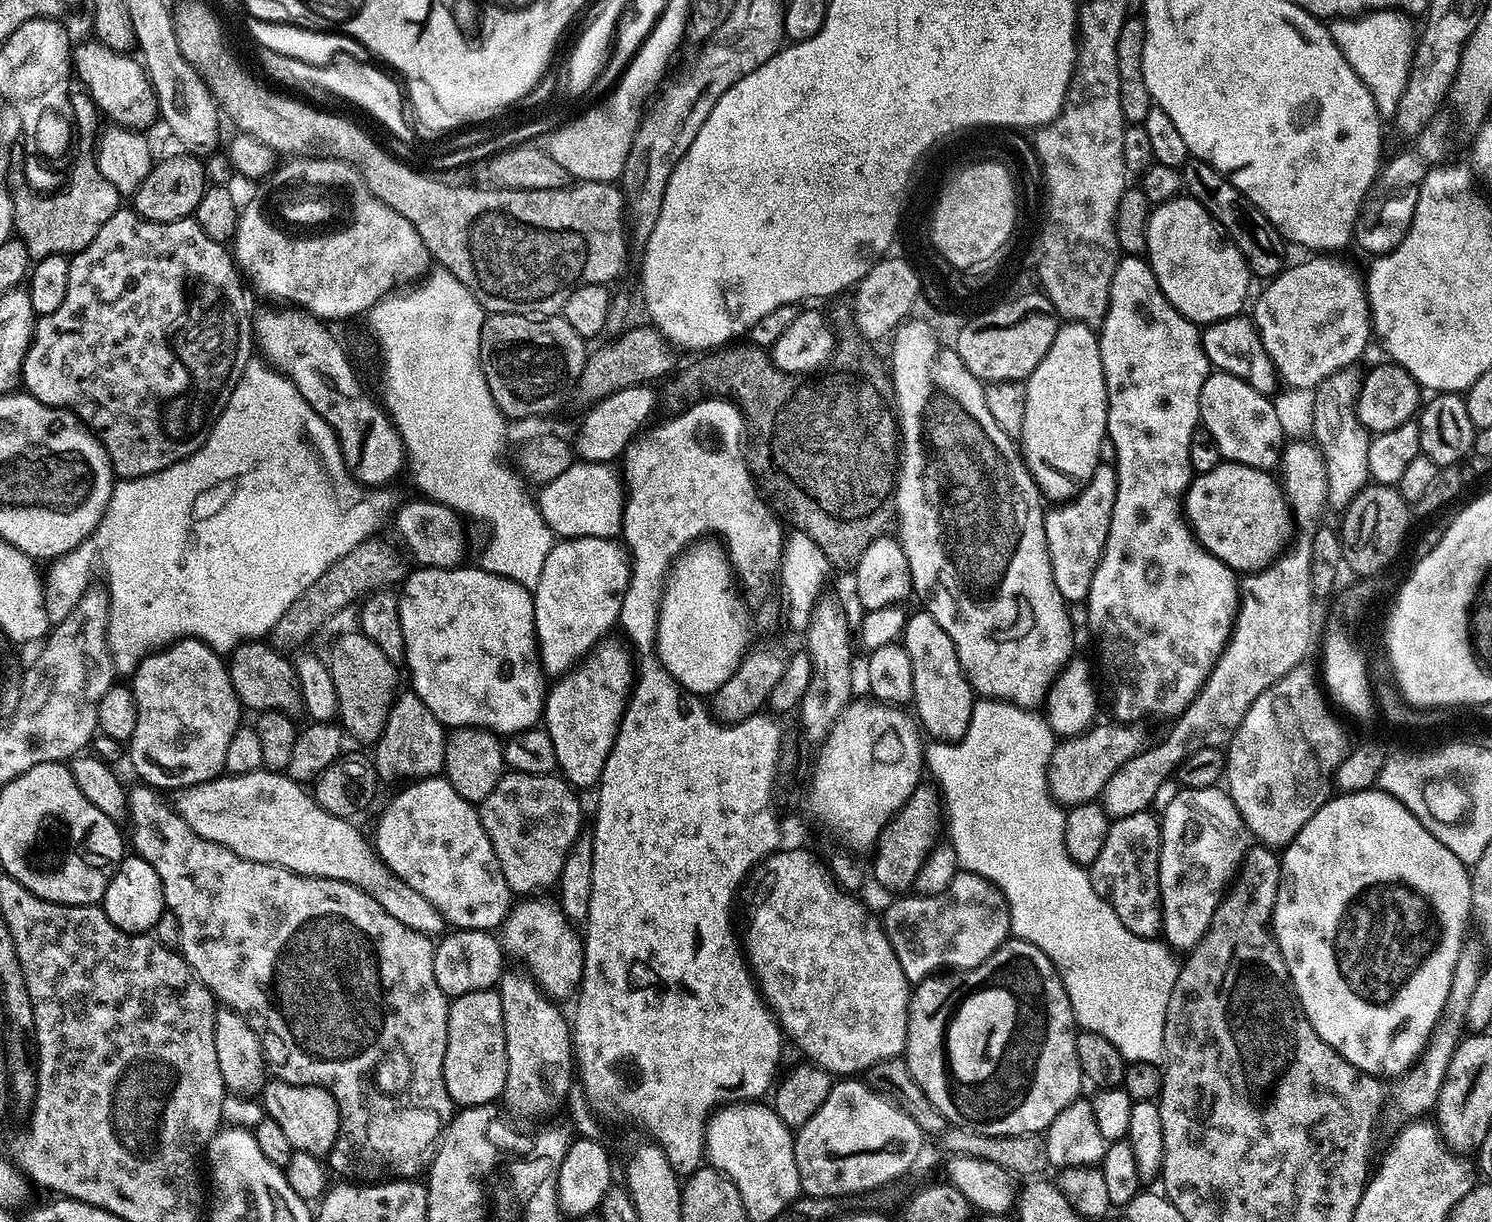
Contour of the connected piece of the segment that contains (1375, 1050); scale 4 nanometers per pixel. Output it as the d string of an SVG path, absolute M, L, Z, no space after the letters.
M1372 786L1358 792L1340 792L1333 800L1332 797L1325 799L1320 809L1283 849L1280 856L1280 885L1272 911L1272 934L1282 950L1286 970L1290 974L1302 1010L1306 1018L1310 1018L1310 1026L1314 1026L1322 1042L1338 1050L1338 1054L1342 1054L1346 1062L1358 1066L1358 1070L1377 1078L1399 1078L1424 1052L1428 1039L1434 1035L1445 1015L1454 968L1458 966L1461 950L1466 947L1464 923L1469 923L1472 914L1471 885L1469 865L1463 864L1451 848L1442 846L1442 842L1438 842L1438 838L1434 838L1434 834L1430 834L1426 826L1422 826L1422 822L1418 822L1418 818L1414 818L1414 814L1410 814L1406 806L1402 806L1402 802Z

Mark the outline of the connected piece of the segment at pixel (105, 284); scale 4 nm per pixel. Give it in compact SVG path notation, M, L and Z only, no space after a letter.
M122 206L110 218L106 226L94 234L90 246L75 253L70 260L70 286L62 306L54 314L46 314L36 321L30 346L22 366L22 384L29 396L38 402L55 408L66 408L79 418L100 439L101 446L112 463L112 471L117 477L133 480L139 476L149 476L156 471L166 470L174 462L194 454L208 437L212 424L220 417L234 386L242 378L249 360L254 356L254 316L248 313L248 300L244 297L245 281L236 267L236 261L229 249L219 240L212 240L196 225L195 219L175 220L159 224L144 220L135 210Z

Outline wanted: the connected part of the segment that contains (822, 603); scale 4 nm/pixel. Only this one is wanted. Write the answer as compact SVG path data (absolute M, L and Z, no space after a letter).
M821 598L817 601L816 607L812 611L809 624L802 632L804 637L803 647L806 649L810 662L812 663L812 673L810 674L810 686L806 686L806 694L800 700L798 715L800 715L800 732L804 735L804 740L813 746L823 744L830 734L832 727L838 722L842 710L851 704L854 699L852 693L852 640L854 644L854 632L848 629L848 616L844 613L844 608L836 600Z

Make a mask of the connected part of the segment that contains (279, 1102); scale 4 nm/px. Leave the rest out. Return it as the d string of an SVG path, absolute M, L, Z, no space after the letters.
M272 1078L264 1085L262 1099L263 1115L278 1122L292 1149L321 1158L327 1157L340 1130L340 1111L335 1097L316 1084L287 1084L284 1080Z

